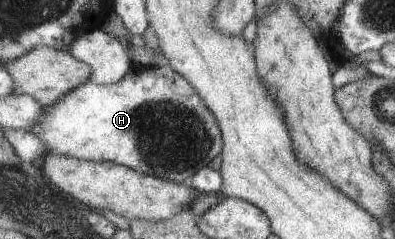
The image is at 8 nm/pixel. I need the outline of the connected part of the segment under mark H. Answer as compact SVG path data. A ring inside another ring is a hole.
M133 63L121 81L96 84L89 80L61 96L57 105L45 109L42 123L37 122L29 131L47 146L45 158L69 156L90 162L113 162L148 176L183 184L189 183L200 169L209 166L224 148L224 134L215 114L188 78L171 65Z

